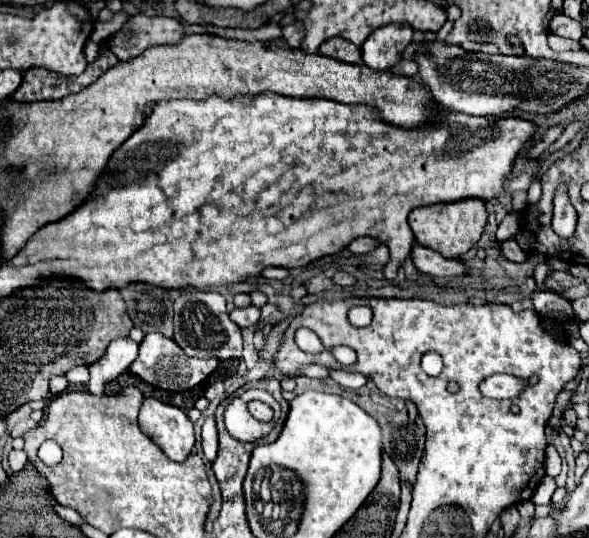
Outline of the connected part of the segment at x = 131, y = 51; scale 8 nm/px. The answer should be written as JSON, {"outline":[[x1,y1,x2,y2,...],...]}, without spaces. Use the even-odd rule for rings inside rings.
{"outline":[[130,17,120,31,106,39,108,49,120,59,128,61,138,57,144,49,154,45,176,45,184,37,184,27,180,21,170,17]]}

